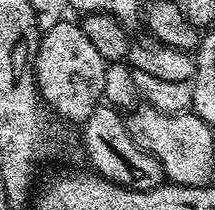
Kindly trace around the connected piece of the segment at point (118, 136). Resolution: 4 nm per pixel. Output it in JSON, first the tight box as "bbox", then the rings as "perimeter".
{"bbox":[82,103,165,189],"perimeter":[[[101,103],[90,111],[90,115],[82,122],[82,153],[88,156],[88,161],[93,170],[107,181],[121,185],[127,189],[153,189],[165,184],[164,168],[134,139],[130,139],[130,131],[123,116],[119,117],[117,110],[107,103]]]}

